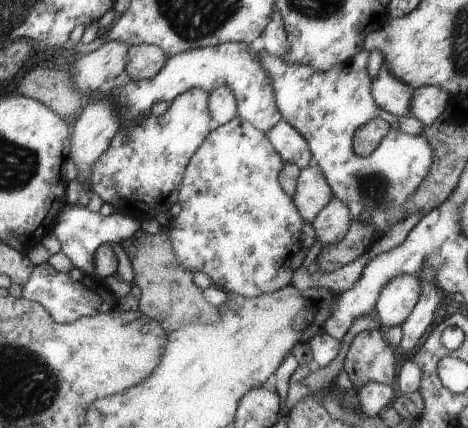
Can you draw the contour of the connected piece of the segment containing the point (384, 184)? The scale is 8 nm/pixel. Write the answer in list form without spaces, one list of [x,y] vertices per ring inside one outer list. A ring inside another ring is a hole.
[[[364,49],[348,63],[334,66],[327,72],[315,70],[307,65],[286,63],[281,56],[273,56],[266,50],[255,52],[255,54],[273,81],[277,107],[284,120],[292,125],[298,133],[301,133],[308,142],[311,151],[311,165],[318,164],[322,168],[332,187],[333,195],[345,201],[352,218],[368,226],[375,226],[382,232],[392,229],[396,223],[403,222],[407,218],[405,206],[429,175],[433,165],[434,151],[432,143],[426,135],[421,133],[415,136],[402,131],[400,123],[398,123],[399,117],[380,107],[374,99],[373,80],[366,69],[369,52]],[[374,118],[387,121],[390,129],[376,150],[369,156],[359,156],[353,150],[353,139],[356,137],[358,129]]]

